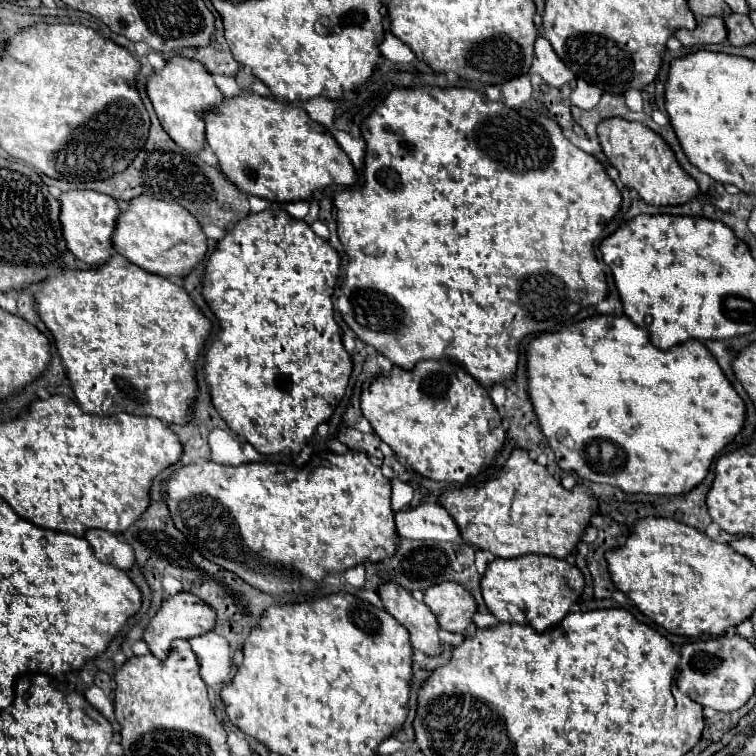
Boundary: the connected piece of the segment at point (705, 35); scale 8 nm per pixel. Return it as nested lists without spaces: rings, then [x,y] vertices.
[[[703,17],[703,19],[699,19],[699,23],[693,31],[679,29],[679,33],[675,37],[685,47],[713,45],[713,43],[727,41],[727,27],[725,27],[725,21],[719,19],[719,17]]]

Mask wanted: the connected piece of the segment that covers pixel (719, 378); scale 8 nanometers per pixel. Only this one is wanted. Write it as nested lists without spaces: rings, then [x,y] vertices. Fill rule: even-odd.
[[[597,315],[583,319],[579,323],[569,325],[557,333],[541,333],[527,347],[527,373],[529,373],[529,395],[541,425],[543,435],[547,437],[551,449],[555,451],[555,459],[561,469],[575,471],[581,479],[589,479],[595,483],[607,483],[623,489],[625,493],[651,493],[651,495],[681,495],[695,489],[711,469],[713,459],[743,431],[747,409],[743,399],[737,395],[733,385],[723,375],[719,363],[709,353],[709,349],[701,341],[685,341],[683,345],[675,345],[673,349],[661,351],[651,343],[647,329],[637,327],[631,319],[615,317],[615,315]]]

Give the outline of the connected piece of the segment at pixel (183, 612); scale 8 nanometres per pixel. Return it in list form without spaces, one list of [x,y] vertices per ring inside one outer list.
[[[179,593],[175,597],[167,597],[167,601],[163,603],[163,607],[157,611],[157,615],[149,621],[147,631],[143,633],[143,641],[149,645],[151,653],[157,659],[167,659],[169,649],[171,649],[171,641],[175,639],[191,639],[203,633],[213,631],[217,621],[217,613],[215,609],[211,609],[209,605],[201,603],[197,597],[193,597],[191,593]]]

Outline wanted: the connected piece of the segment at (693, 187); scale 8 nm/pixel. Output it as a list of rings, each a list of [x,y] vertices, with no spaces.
[[[613,117],[599,123],[597,135],[609,163],[619,171],[621,183],[629,189],[635,189],[645,203],[657,207],[683,205],[699,193],[697,181],[683,171],[667,141],[663,141],[659,133],[647,129],[643,123],[631,123],[623,121],[621,117]]]

